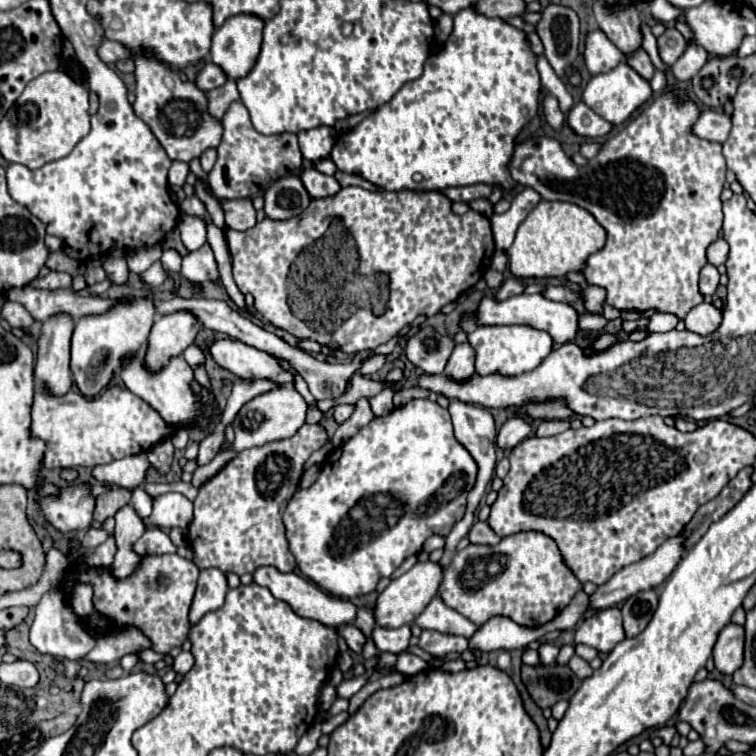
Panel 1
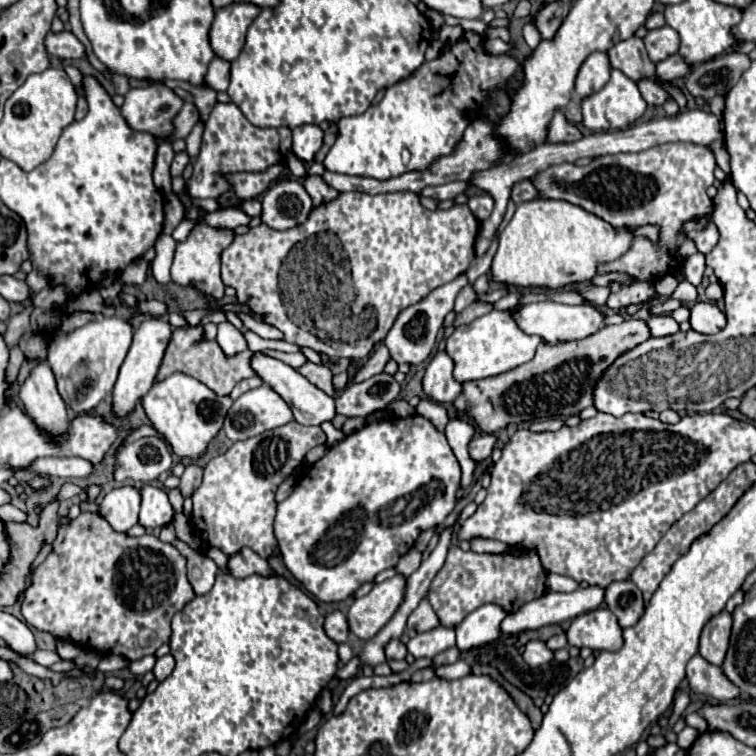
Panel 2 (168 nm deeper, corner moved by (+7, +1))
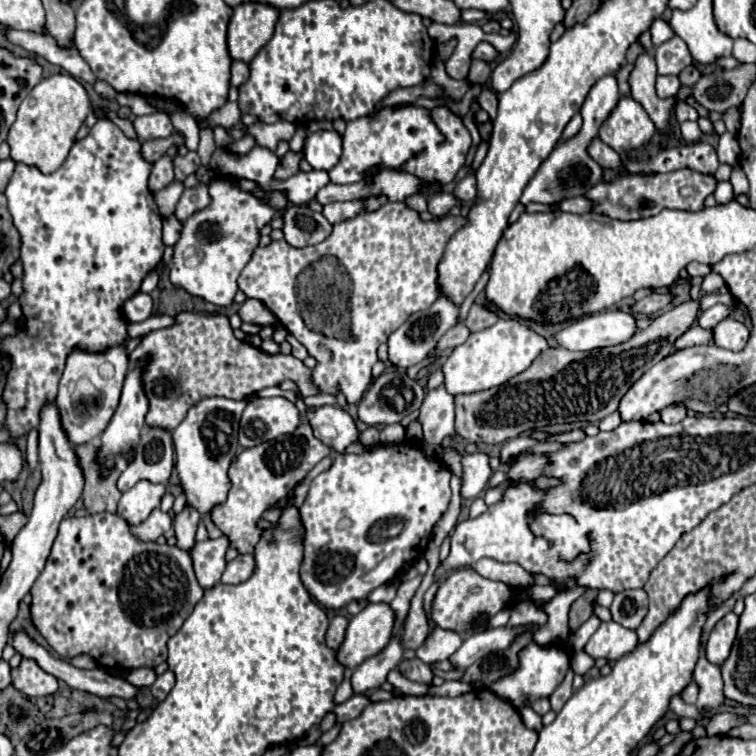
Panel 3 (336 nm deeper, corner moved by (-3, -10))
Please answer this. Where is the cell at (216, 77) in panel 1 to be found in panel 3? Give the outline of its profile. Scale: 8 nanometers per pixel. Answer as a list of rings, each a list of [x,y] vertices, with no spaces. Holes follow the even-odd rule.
[[[234,61],[232,63],[232,77],[230,77],[230,85],[232,87],[240,87],[246,79],[248,79],[248,65],[246,63],[242,63],[242,61]]]

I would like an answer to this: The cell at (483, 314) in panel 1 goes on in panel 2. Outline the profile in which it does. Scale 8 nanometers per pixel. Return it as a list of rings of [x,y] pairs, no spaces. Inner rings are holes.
[[[544,300],[544,302],[532,302],[532,304],[522,306],[516,312],[516,322],[526,334],[536,334],[548,344],[558,344],[558,342],[568,342],[568,340],[582,340],[582,338],[598,332],[604,322],[604,314],[600,312],[600,308],[596,308],[592,304],[568,306],[568,304]]]

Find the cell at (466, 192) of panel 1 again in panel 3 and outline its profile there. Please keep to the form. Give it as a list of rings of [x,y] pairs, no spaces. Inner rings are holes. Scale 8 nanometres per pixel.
[[[438,193],[438,195],[432,195],[428,199],[428,211],[436,217],[444,217],[450,213],[450,209],[458,203],[458,199],[452,195],[452,193]]]

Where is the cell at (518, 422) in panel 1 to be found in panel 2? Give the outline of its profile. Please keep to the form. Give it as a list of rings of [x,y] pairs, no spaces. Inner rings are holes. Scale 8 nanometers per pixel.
[[[480,434],[480,436],[476,436],[476,438],[468,444],[470,458],[472,458],[476,464],[484,462],[486,458],[490,458],[490,452],[492,452],[492,448],[494,448],[494,442],[496,442],[496,438],[490,436],[490,434]]]

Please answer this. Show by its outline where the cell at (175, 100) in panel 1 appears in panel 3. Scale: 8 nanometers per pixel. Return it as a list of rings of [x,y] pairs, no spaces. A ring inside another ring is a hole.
[[[168,113],[142,115],[142,117],[134,119],[134,129],[136,129],[138,139],[142,139],[142,141],[158,139],[158,137],[168,137],[174,131]]]

